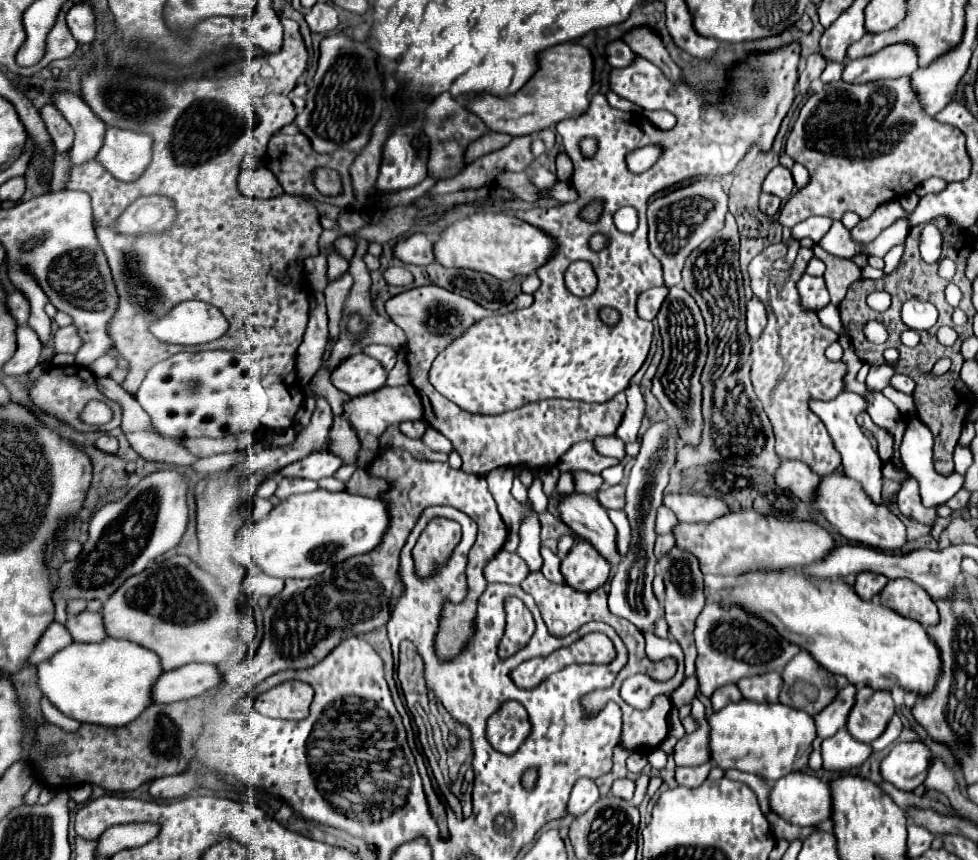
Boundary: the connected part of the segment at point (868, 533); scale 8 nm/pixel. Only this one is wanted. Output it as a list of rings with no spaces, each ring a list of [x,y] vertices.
[[[834,473],[828,475],[820,481],[818,487],[818,497],[816,497],[816,507],[824,513],[824,517],[830,521],[836,531],[846,537],[848,541],[868,545],[872,549],[882,549],[882,551],[892,551],[900,549],[906,545],[906,525],[892,513],[892,509],[884,503],[876,505],[862,489],[862,485],[846,475]]]

